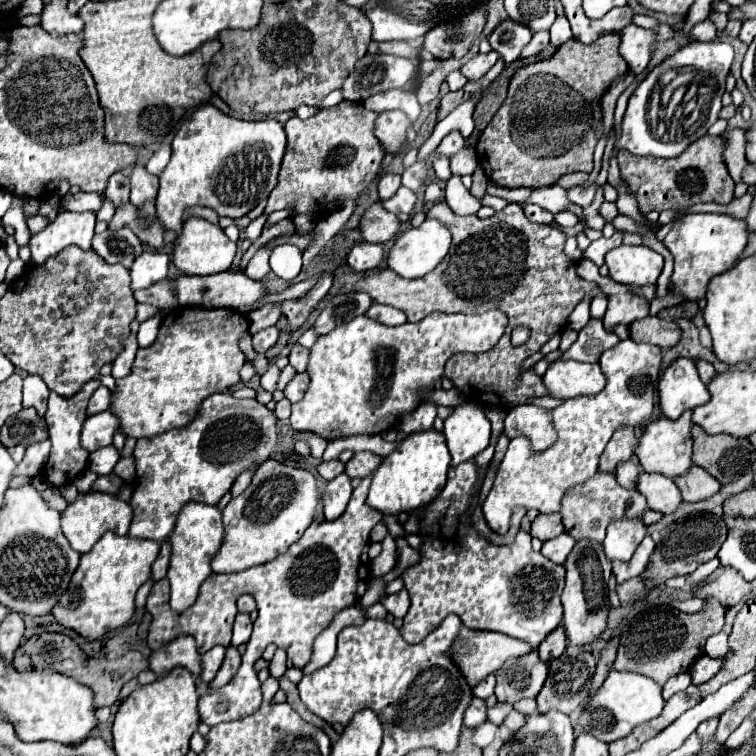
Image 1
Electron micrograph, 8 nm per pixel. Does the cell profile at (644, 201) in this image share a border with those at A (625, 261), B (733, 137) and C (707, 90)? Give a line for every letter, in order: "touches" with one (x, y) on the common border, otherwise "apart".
A: apart
B: touches (724, 161)
C: touches (661, 156)

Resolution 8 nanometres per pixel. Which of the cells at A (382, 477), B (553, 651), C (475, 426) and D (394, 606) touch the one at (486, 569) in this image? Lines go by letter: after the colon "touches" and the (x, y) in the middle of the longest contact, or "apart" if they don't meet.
A: touches (438, 493)
B: touches (548, 634)
C: touches (462, 462)
D: touches (409, 601)

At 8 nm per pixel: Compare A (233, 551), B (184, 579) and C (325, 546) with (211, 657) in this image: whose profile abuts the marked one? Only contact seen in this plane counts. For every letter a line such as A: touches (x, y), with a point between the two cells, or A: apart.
A: apart
B: apart
C: touches (212, 647)

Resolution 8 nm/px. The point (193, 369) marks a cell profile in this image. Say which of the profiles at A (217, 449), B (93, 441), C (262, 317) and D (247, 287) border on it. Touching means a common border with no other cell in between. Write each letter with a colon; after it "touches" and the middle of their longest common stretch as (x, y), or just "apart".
A: touches (190, 421)
B: touches (116, 417)
C: touches (248, 323)
D: touches (207, 308)

